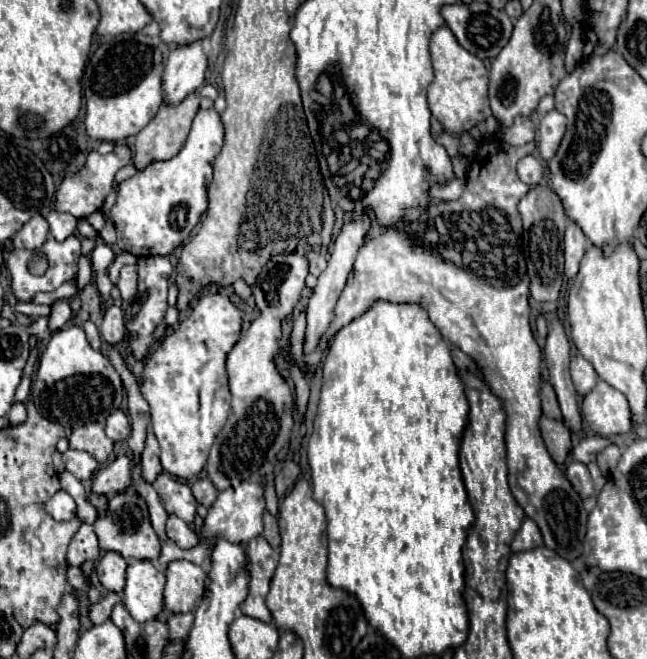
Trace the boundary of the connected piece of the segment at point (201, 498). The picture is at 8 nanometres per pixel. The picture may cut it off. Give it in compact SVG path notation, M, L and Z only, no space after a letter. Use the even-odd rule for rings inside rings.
M199 478L199 480L195 480L195 482L191 484L191 490L193 490L195 500L197 500L199 504L207 506L207 508L215 502L215 498L217 498L217 494L219 494L219 490L213 486L213 482L211 482L209 478Z

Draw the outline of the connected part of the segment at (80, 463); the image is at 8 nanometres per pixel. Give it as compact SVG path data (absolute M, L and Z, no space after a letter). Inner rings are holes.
M69 448L63 454L63 462L65 462L65 468L79 480L91 480L97 470L97 460L93 460L93 456L89 456L87 452L81 452L81 450Z

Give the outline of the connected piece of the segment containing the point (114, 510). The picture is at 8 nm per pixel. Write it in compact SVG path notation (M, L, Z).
M119 492L117 496L109 498L105 516L95 520L95 532L99 536L99 544L103 550L119 552L123 558L137 558L137 560L151 560L159 558L159 538L149 522L149 512L145 500L135 492Z

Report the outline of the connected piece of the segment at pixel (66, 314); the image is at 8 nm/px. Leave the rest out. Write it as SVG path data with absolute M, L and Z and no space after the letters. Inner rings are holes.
M61 300L61 302L55 302L51 306L51 328L61 328L67 320L71 318L71 304L69 300Z

